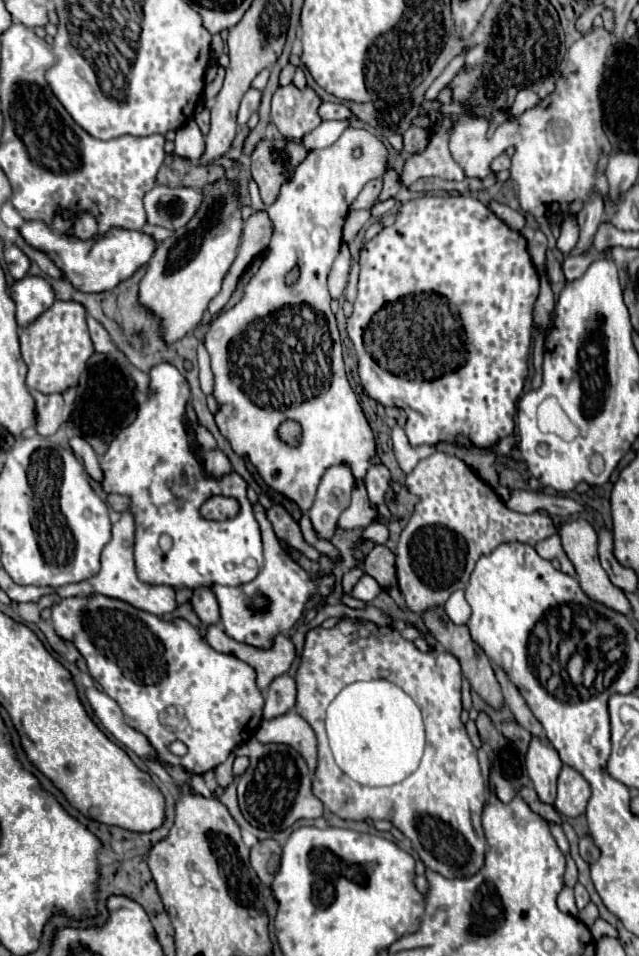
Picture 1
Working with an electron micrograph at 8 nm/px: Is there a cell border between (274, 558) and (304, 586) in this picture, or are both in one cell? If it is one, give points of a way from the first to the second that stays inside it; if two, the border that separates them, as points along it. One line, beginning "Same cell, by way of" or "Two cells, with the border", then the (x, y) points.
Same cell, by way of (297, 581)

